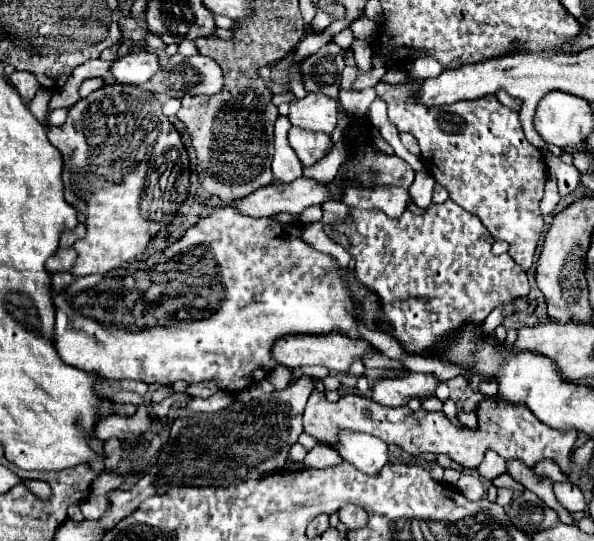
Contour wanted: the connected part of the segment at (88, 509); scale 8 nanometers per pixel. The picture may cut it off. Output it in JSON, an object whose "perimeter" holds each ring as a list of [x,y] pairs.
{"perimeter":[[[87,497],[81,501],[81,511],[87,519],[101,519],[109,511],[111,501],[107,497]]]}

